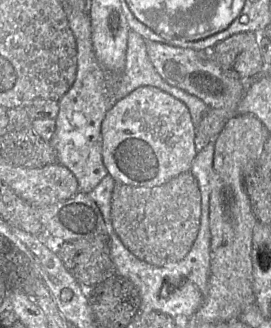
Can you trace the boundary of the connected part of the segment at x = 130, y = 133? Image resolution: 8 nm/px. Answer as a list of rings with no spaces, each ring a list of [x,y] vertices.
[[[141,86],[118,100],[101,126],[102,158],[116,183],[154,187],[189,171],[198,151],[195,127],[186,105],[152,86]]]

